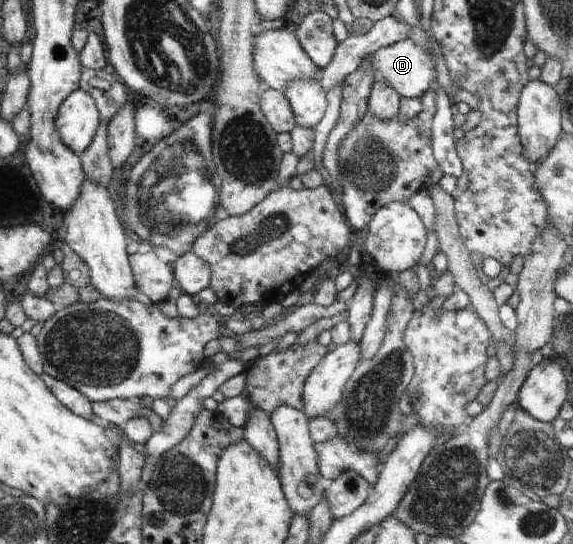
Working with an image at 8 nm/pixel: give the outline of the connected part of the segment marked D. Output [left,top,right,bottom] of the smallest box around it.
[367,38,436,98]

